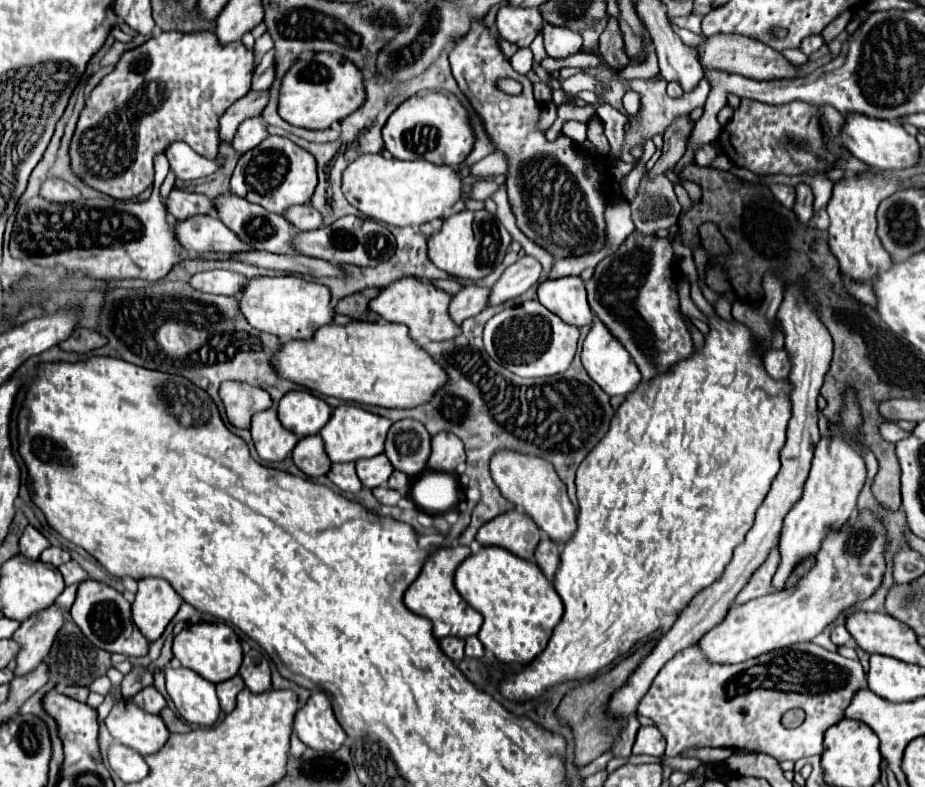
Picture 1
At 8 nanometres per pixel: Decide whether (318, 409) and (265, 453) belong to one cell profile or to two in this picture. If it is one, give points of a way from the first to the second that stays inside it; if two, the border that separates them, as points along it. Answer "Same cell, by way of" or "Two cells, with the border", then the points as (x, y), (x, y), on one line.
Two cells, with the border (277, 405), (278, 418), (280, 419), (282, 426), (284, 426), (285, 429), (290, 430), (290, 432), (297, 434), (299, 436), (299, 439)

